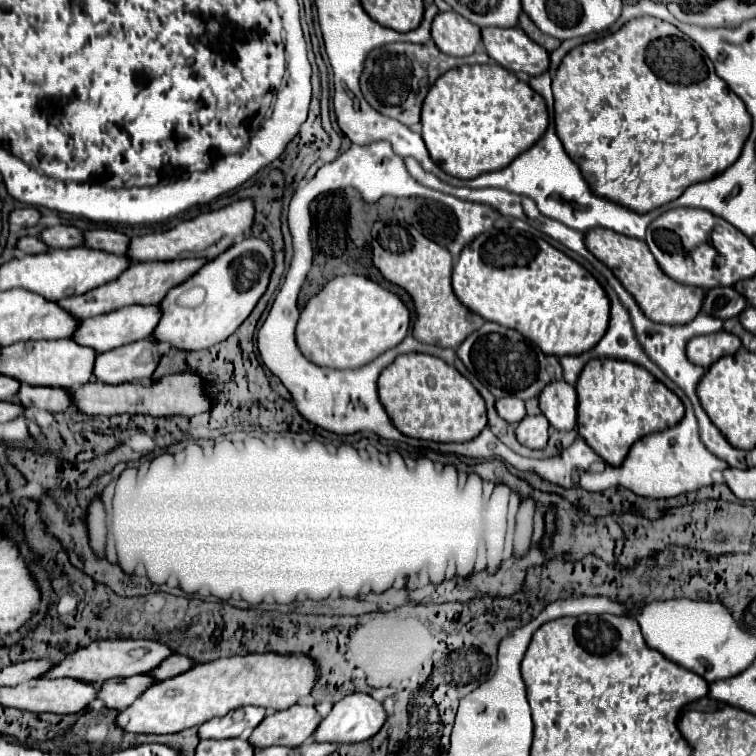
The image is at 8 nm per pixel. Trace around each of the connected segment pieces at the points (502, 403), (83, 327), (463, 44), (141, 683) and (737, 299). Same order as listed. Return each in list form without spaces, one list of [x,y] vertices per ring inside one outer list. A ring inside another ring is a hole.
[[[504,397],[496,401],[496,409],[500,413],[502,419],[506,419],[508,423],[516,423],[522,417],[526,417],[526,407],[524,401],[518,397]]]
[[[154,305],[154,307],[122,307],[122,311],[110,311],[110,315],[98,315],[94,319],[84,319],[80,323],[78,331],[74,333],[74,341],[78,341],[80,345],[94,347],[98,353],[104,353],[104,351],[110,351],[114,347],[146,339],[154,333],[154,327],[158,325],[158,319],[162,317],[160,311],[162,311],[160,305]]]
[[[454,11],[438,13],[432,21],[432,39],[446,55],[472,55],[476,45],[480,43],[480,37],[480,27],[476,27],[462,15],[456,15]]]
[[[132,675],[126,679],[110,679],[100,685],[98,697],[106,707],[122,711],[130,703],[134,703],[134,699],[138,699],[138,695],[142,695],[142,691],[146,691],[146,687],[152,687],[154,683],[158,683],[158,681],[150,675]]]
[[[714,287],[706,293],[702,311],[718,319],[730,319],[740,315],[746,305],[746,297],[740,295],[734,287]]]

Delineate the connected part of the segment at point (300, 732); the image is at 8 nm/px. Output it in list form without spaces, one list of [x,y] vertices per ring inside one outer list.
[[[294,705],[290,709],[282,709],[268,715],[254,729],[248,741],[258,749],[272,747],[272,745],[298,747],[308,737],[312,737],[320,721],[322,721],[322,715],[316,711],[314,705]]]

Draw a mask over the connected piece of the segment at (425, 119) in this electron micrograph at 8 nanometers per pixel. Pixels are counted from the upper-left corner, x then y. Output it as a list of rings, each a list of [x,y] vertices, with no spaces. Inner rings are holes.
[[[462,65],[430,87],[422,107],[422,139],[438,167],[460,179],[504,169],[548,129],[548,107],[528,83],[502,65]]]

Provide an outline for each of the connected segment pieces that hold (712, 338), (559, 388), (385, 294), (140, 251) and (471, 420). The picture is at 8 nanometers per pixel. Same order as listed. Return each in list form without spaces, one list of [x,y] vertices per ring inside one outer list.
[[[718,331],[710,335],[700,335],[688,341],[686,355],[692,363],[708,369],[714,361],[718,361],[724,355],[734,355],[742,347],[740,337],[728,331]]]
[[[554,381],[540,393],[540,409],[552,427],[560,431],[570,431],[576,427],[578,417],[578,397],[576,389],[566,381]]]
[[[362,275],[334,277],[304,307],[296,343],[312,363],[332,369],[356,369],[396,347],[410,331],[410,311],[394,293]]]
[[[238,199],[218,211],[200,213],[194,219],[182,221],[168,231],[132,237],[128,255],[132,261],[186,259],[186,257],[206,257],[206,255],[212,259],[212,257],[218,257],[222,251],[230,249],[236,237],[242,237],[246,231],[250,231],[252,223],[254,223],[254,203],[250,203],[250,199]]]
[[[426,353],[400,355],[378,379],[378,395],[392,423],[410,437],[430,441],[470,441],[486,427],[486,405],[472,383],[452,365]]]

